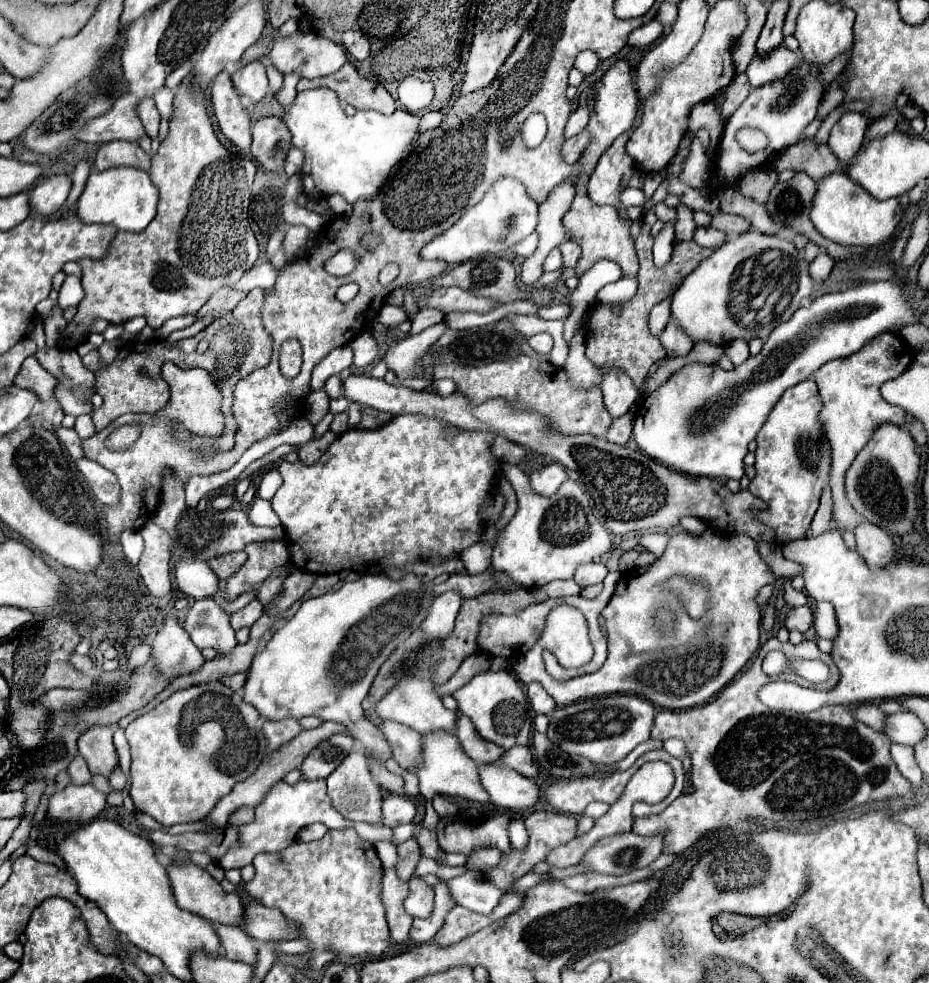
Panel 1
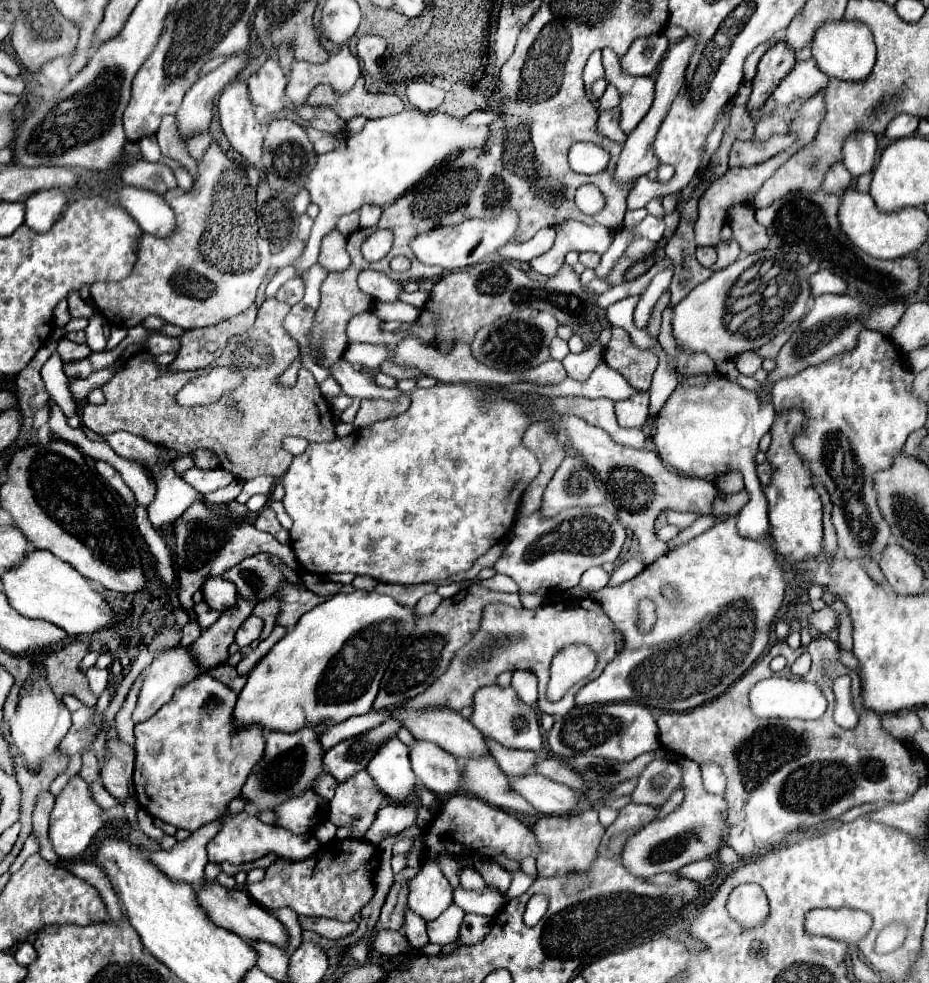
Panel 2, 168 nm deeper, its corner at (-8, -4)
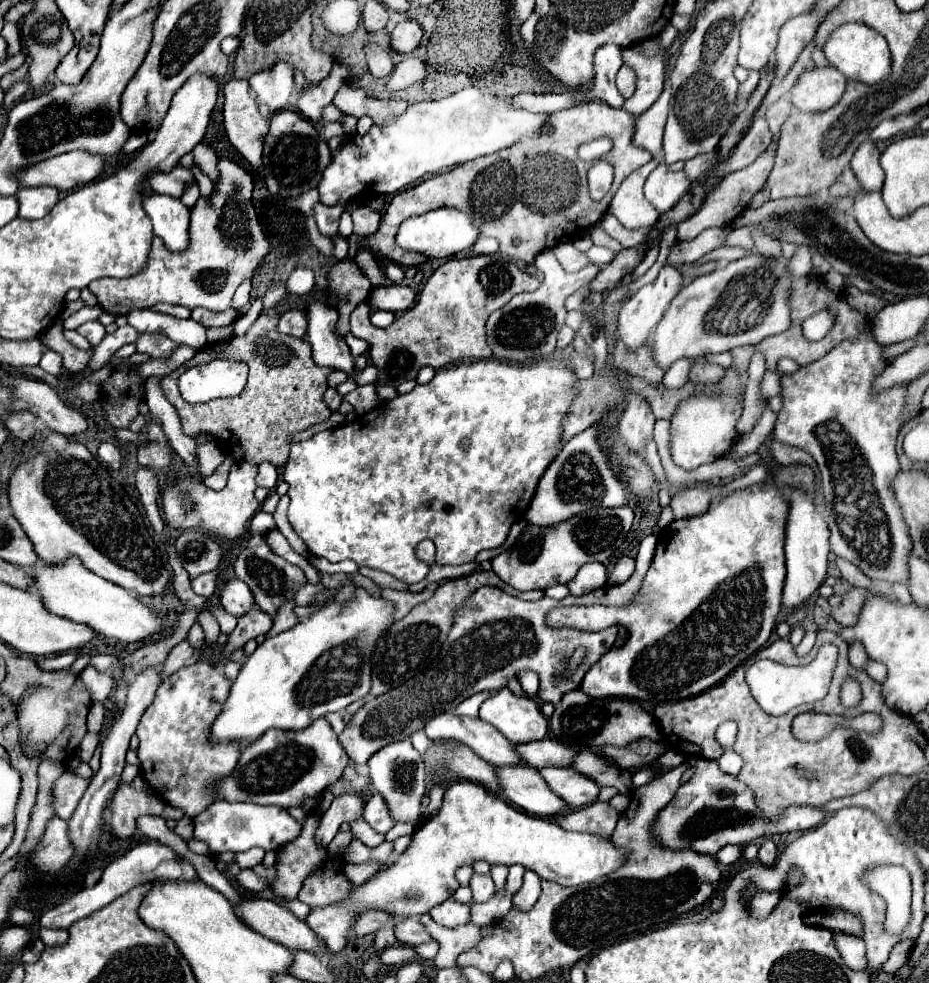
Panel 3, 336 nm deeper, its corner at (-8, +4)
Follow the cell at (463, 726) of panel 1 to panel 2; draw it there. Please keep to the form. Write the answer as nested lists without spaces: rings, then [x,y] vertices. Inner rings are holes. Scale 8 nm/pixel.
[[[486,739],[486,745],[488,745],[492,757],[496,759],[496,763],[500,765],[500,769],[510,777],[520,777],[520,775],[532,773],[536,763],[540,761],[540,755],[534,751],[508,749],[508,747],[502,747],[490,739]]]

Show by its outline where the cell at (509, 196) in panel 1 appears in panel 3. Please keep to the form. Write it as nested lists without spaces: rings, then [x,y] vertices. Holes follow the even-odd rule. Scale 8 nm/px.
[[[442,207],[436,211],[428,211],[424,215],[406,219],[398,229],[396,243],[402,249],[412,249],[412,251],[418,251],[426,257],[440,259],[440,257],[454,257],[458,253],[470,253],[470,249],[474,247],[478,237],[480,237],[480,229],[474,225],[472,217],[468,217],[460,209]]]

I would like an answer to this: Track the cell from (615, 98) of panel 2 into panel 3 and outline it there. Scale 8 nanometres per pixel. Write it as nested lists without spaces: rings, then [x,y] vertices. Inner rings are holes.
[[[626,65],[620,67],[620,71],[616,75],[616,87],[626,99],[634,93],[634,71],[630,67],[626,67]]]

